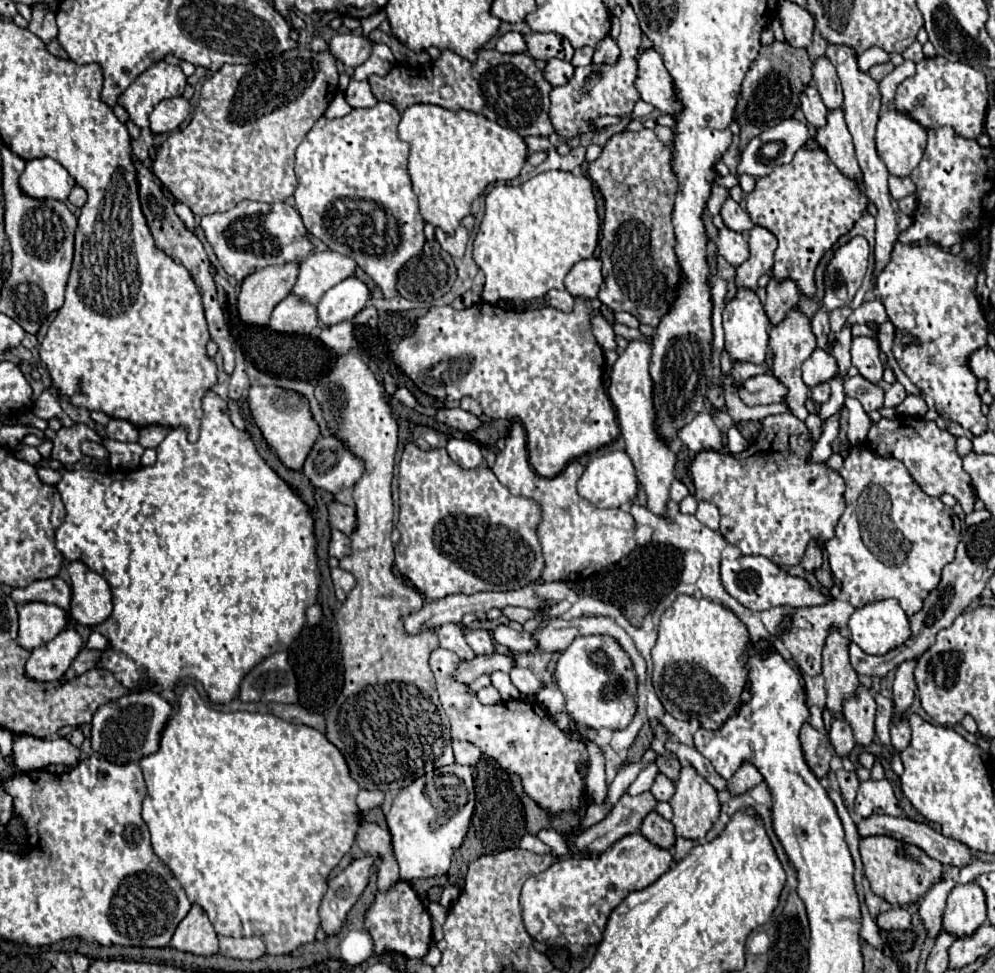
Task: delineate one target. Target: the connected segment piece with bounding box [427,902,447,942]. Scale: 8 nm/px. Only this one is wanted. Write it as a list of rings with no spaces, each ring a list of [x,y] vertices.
[[[431,902],[427,910],[429,910],[431,922],[433,922],[433,936],[439,942],[443,938],[443,922],[447,918],[447,910],[441,904],[437,904],[437,902]]]

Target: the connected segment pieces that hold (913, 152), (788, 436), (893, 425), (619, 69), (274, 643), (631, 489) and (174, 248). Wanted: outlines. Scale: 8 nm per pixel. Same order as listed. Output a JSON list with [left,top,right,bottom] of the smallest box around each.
[[875,110,927,178],[691,413,845,566],[867,416,977,514],[549,6,641,140],[57,390,317,704],[577,452,637,508],[135,160,235,374]]

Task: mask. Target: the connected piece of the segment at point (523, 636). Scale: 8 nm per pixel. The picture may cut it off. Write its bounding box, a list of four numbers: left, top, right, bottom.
[493,624,533,652]

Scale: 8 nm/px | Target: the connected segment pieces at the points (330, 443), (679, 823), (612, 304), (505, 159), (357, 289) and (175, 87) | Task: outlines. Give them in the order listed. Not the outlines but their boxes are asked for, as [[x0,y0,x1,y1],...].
[[303,436,361,494],[671,766,719,840],[589,128,685,326],[399,104,527,234],[317,276,369,326],[119,62,187,128]]

